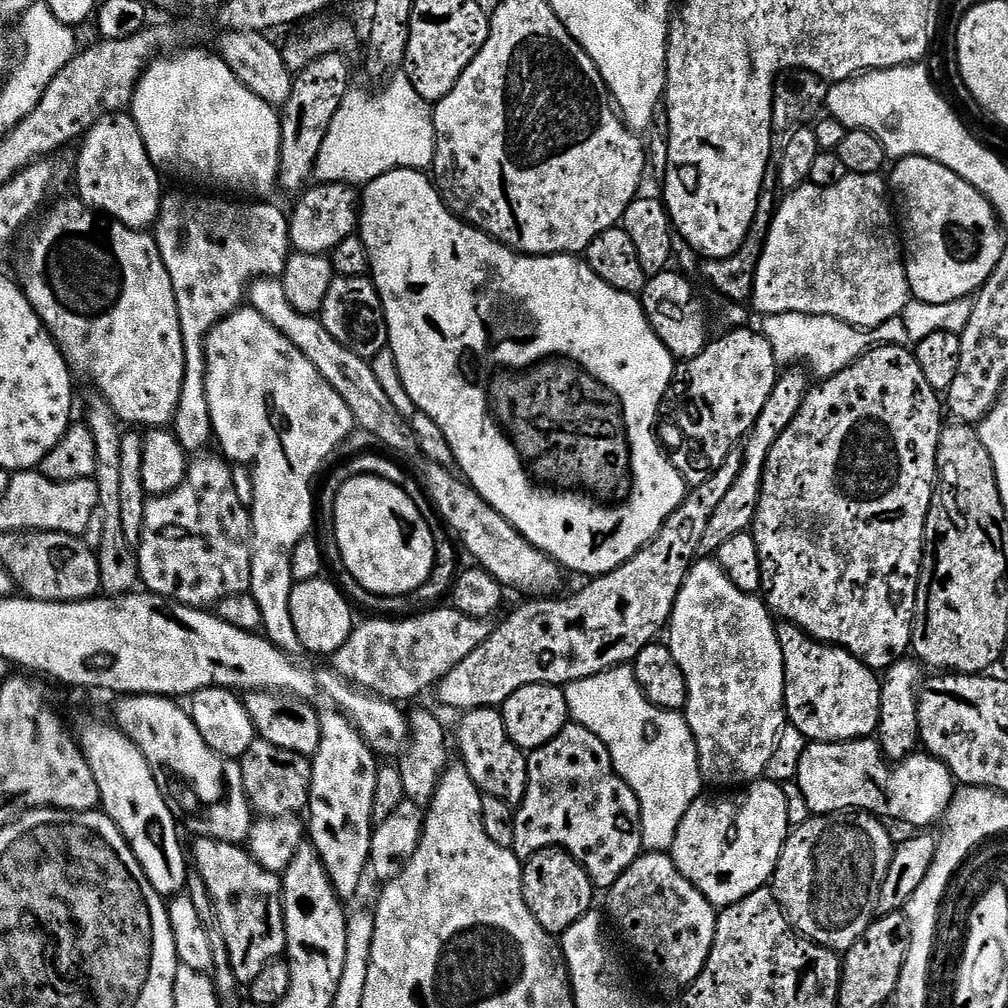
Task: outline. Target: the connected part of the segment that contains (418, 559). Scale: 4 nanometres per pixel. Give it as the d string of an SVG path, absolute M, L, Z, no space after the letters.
M361 474L339 485L335 491L336 505L332 508L332 524L336 527L336 541L334 541L334 547L336 551L340 553L340 560L344 564L345 573L347 573L351 579L357 580L366 591L373 592L376 596L408 596L414 590L421 588L430 578L432 567L436 561L436 539L434 538L434 534L430 534L425 513L420 513L419 506L404 493L405 489L401 487L401 485L395 484L394 482L386 482L377 476Z

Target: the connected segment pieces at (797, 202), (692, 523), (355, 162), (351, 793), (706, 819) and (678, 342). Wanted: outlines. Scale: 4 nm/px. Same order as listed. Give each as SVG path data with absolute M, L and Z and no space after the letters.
M844 174L841 177L837 184L828 184L825 188L820 184L808 184L812 182L801 183L785 195L789 195L785 200L777 203L757 264L750 299L751 307L756 307L760 314L814 314L838 318L856 328L877 328L882 326L882 322L890 322L890 318L900 316L909 307L910 293L902 244L898 239L890 188L885 177L880 174Z
M734 450L726 454L726 458L715 469L713 476L708 476L696 489L689 491L684 501L666 518L666 522L660 528L660 532L645 548L638 550L634 558L630 558L622 566L618 566L613 572L604 576L589 579L588 584L581 592L568 596L565 600L560 598L532 598L521 608L516 608L504 621L493 627L490 638L474 650L450 674L441 678L438 691L440 700L448 708L495 708L503 706L506 698L514 694L522 686L531 684L559 684L567 686L576 680L590 678L594 674L602 674L611 668L628 666L635 661L636 655L657 639L656 636L665 631L666 625L672 618L674 602L684 585L684 579L688 571L692 569L697 559L702 533L710 522L710 514L722 503L730 486L738 478L742 466L746 463L746 456L740 450Z
M396 75L377 96L355 90L345 93L326 130L322 150L318 150L316 165L323 181L363 186L395 168L431 169L436 153L432 108L414 90L407 76Z
M342 712L319 713L320 717L320 745L315 756L311 757L312 781L308 795L306 809L306 832L310 843L315 848L318 858L330 882L341 901L348 899L360 888L364 880L364 867L367 869L372 855L372 806L374 804L374 786L378 771L378 757L360 736L360 732L353 726Z
M761 778L735 794L712 794L716 796L709 800L695 800L690 810L686 810L676 831L670 855L678 870L709 900L713 908L723 910L731 904L742 902L742 898L754 894L771 881L790 831L788 796L780 788L783 787L777 781Z
M665 270L659 272L657 276L647 277L642 303L644 314L654 334L658 334L668 353L677 361L687 362L694 359L704 349L705 344L709 343L710 316L704 313L704 304L700 301L699 294L692 289L692 284L688 281L689 277L679 271L672 271Z

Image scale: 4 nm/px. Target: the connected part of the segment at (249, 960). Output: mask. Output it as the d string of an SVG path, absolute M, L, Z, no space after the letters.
M207 838L195 842L190 848L190 860L202 882L208 885L214 920L217 925L220 923L218 932L225 939L234 978L240 986L250 985L267 964L285 955L288 946L281 877L268 872L239 844Z

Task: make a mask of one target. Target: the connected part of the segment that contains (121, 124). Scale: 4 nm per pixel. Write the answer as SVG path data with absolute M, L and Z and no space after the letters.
M122 111L111 112L98 118L98 122L94 122L91 130L84 133L78 147L80 147L80 153L76 156L76 188L80 191L77 192L79 199L97 213L111 218L115 223L137 230L151 229L160 216L162 176L152 159L146 154L142 134L132 121L131 115L127 111Z

